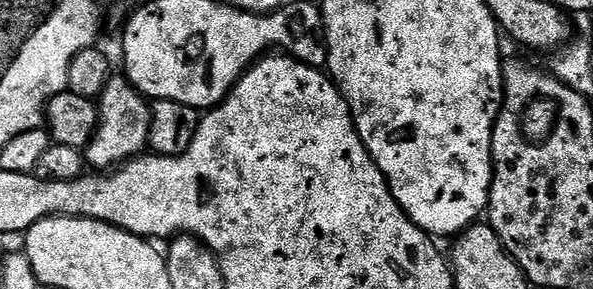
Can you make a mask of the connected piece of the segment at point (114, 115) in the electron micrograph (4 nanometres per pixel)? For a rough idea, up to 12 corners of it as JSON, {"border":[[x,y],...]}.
{"border":[[112,76],[85,162],[107,172],[148,149],[148,99]]}

